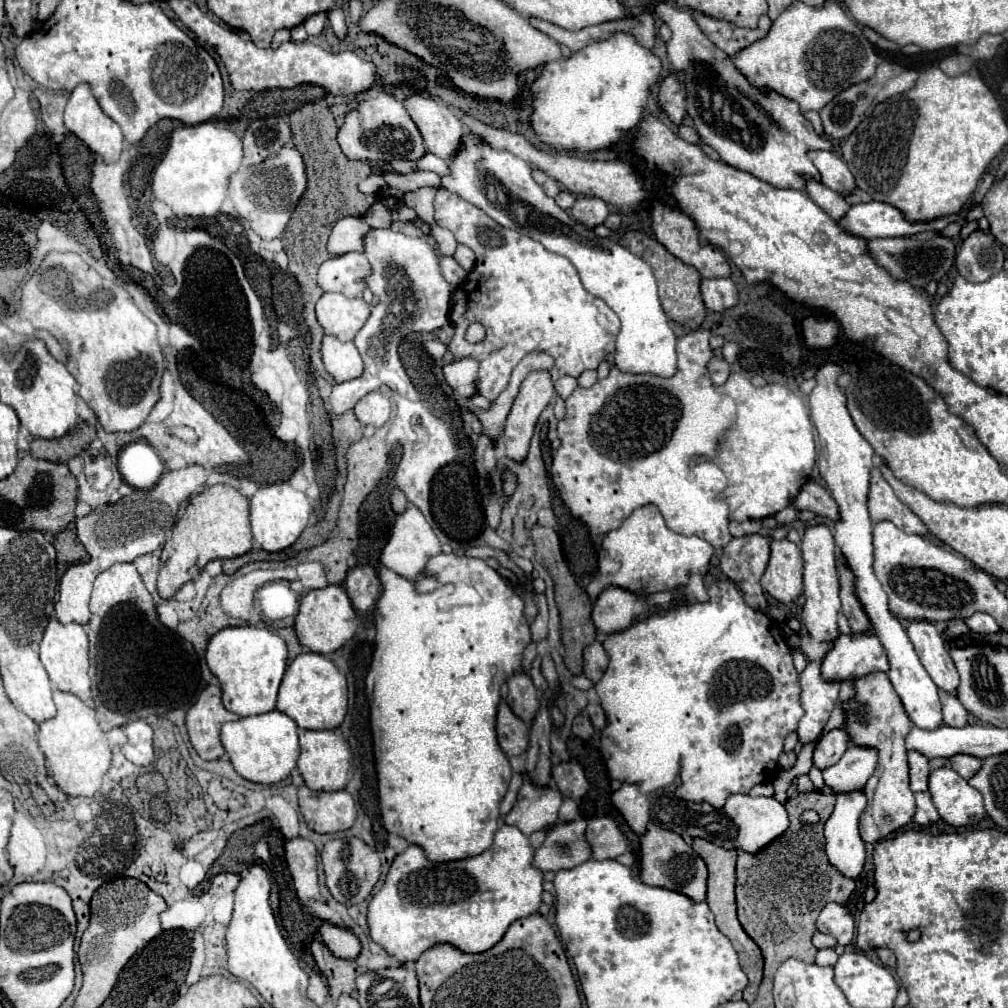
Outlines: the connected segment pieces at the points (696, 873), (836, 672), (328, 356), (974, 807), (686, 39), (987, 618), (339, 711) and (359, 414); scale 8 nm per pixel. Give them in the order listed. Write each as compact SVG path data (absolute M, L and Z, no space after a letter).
M648 824L646 834L640 840L642 870L640 880L648 886L662 886L690 896L696 902L706 900L707 866L704 860L684 842L684 838L672 830L664 830L658 824Z
M838 634L832 648L822 660L822 676L828 682L858 680L872 672L886 672L888 658L878 642L870 634Z
M330 334L322 338L322 360L334 382L346 382L364 372L364 362L354 342L340 342Z
M952 768L932 770L928 790L938 814L952 826L976 826L984 816L982 796Z
M658 4L654 10L656 16L660 16L668 28L672 30L672 38L666 42L666 52L668 52L668 60L670 60L670 68L674 74L684 74L684 86L686 86L686 112L694 122L696 132L700 134L702 142L706 142L708 146L712 146L722 162L750 172L756 178L776 186L776 188L796 188L796 190L804 190L806 178L816 178L818 180L818 170L812 164L812 160L808 158L808 150L832 150L832 142L830 140L822 140L824 136L818 136L812 128L812 124L802 116L798 104L794 100L788 100L776 92L772 92L770 88L756 88L748 82L748 78L734 66L734 62L730 60L730 56L726 52L720 52L720 48L716 48L716 44L712 44L708 40L708 36L704 36L704 32L700 32L700 26L694 22L694 18L690 16L688 10L682 8L674 8L670 4Z
M976 612L972 614L970 618L966 618L966 624L970 626L972 632L976 634L996 634L1000 630L1000 626L996 624L996 620L990 616L990 614L984 614L984 612Z
M316 652L298 654L292 664L286 668L276 708L288 714L300 728L304 730L332 730L338 728L346 716L348 700L346 700L346 678L338 672L338 668Z
M370 392L362 400L358 400L358 404L354 406L354 416L364 426L372 424L372 426L380 428L390 416L390 402L388 402L388 398L384 394Z

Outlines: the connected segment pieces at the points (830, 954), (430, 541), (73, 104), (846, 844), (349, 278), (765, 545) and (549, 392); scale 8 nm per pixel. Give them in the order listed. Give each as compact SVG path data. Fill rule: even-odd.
M820 950L816 956L816 964L820 966L834 966L838 960L838 954L834 950Z
M406 504L406 510L402 514L396 516L396 524L392 530L392 536L388 540L388 544L382 550L380 562L394 570L396 574L416 580L418 582L418 592L432 592L434 588L438 588L438 582L432 576L422 574L426 562L430 560L430 556L436 556L442 552L442 544L438 540L438 536L432 532L430 524L424 520L424 514L414 506L414 504Z
M78 84L72 90L72 94L68 98L68 104L66 104L66 110L64 110L64 126L72 134L76 134L94 154L102 156L106 164L112 164L112 162L116 162L120 158L120 152L122 152L122 146L124 146L122 130L120 130L120 126L114 120L110 120L102 112L102 108L100 108L98 100L94 98L94 94L90 92L88 84Z
M856 790L856 792L830 792L836 796L836 808L832 812L832 816L826 820L824 824L824 838L826 838L826 854L830 858L830 862L844 874L850 878L856 878L862 872L864 866L864 842L858 834L858 818L866 808L868 798L864 796L864 790Z
M346 252L322 262L318 270L318 286L324 292L340 292L348 298L362 296L360 278L370 274L370 264L362 252Z
M762 534L732 538L722 552L720 570L740 586L744 600L750 608L760 612L766 610L768 602L764 598L760 578L768 566L770 540Z
M536 370L520 384L520 392L504 424L504 446L512 460L522 462L528 454L530 438L538 416L554 396L554 382L548 370Z

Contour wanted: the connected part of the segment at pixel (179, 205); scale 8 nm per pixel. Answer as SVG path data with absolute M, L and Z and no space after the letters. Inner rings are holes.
M202 122L196 126L182 126L172 132L170 146L154 170L152 192L158 200L166 202L180 218L210 218L220 212L226 198L228 176L242 164L242 140L228 128L220 128L214 122Z

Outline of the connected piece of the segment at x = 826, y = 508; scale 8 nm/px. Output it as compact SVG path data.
M810 478L802 490L798 492L796 500L792 502L792 506L796 510L810 510L818 516L826 516L830 520L838 520L840 514L838 514L838 506L834 502L834 498L830 496L828 488L820 482L820 480L814 480Z

